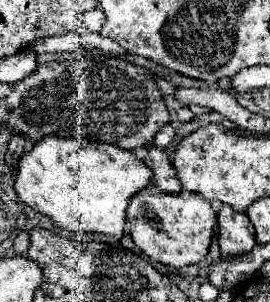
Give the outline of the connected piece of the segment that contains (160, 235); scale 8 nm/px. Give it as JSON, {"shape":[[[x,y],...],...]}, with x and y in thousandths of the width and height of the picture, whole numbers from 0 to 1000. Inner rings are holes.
{"shape":[[[548,609],[481,662],[467,735],[481,748],[481,788],[541,848],[659,894],[674,881],[756,861],[800,748],[800,709],[778,669],[733,642],[615,642],[578,609]]]}

